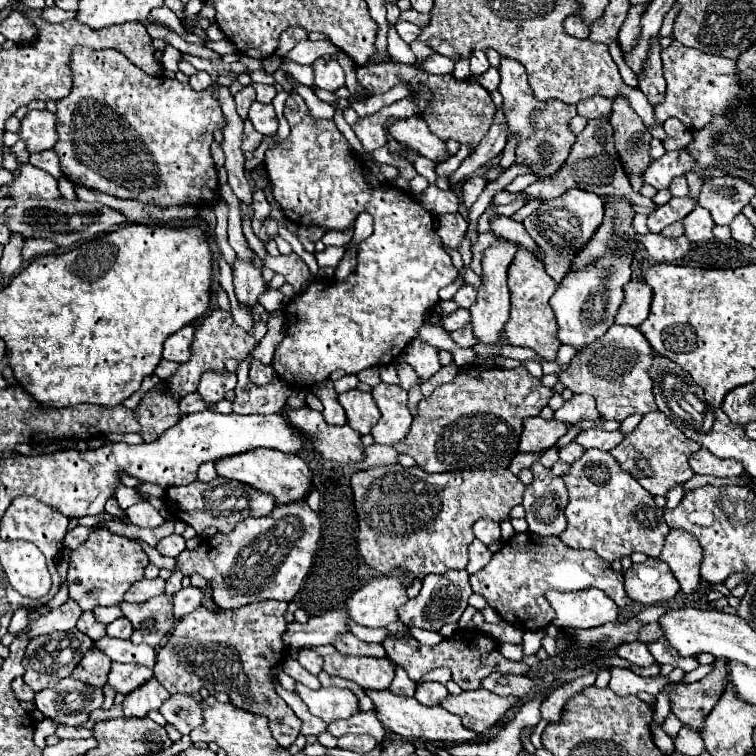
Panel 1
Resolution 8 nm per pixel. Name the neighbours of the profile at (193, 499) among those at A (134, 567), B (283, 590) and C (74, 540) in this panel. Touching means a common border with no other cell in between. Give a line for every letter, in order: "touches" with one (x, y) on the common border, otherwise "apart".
A: apart
B: touches (246, 519)
C: apart

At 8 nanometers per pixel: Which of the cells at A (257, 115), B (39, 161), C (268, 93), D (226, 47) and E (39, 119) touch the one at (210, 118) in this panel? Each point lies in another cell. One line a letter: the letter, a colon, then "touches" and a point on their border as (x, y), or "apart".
A: apart
B: touches (58, 160)
C: apart
D: apart
E: touches (56, 130)

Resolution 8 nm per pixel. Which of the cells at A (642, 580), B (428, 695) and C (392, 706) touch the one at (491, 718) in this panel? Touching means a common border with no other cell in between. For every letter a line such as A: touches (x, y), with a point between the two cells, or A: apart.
A: apart
B: touches (442, 698)
C: touches (461, 720)

